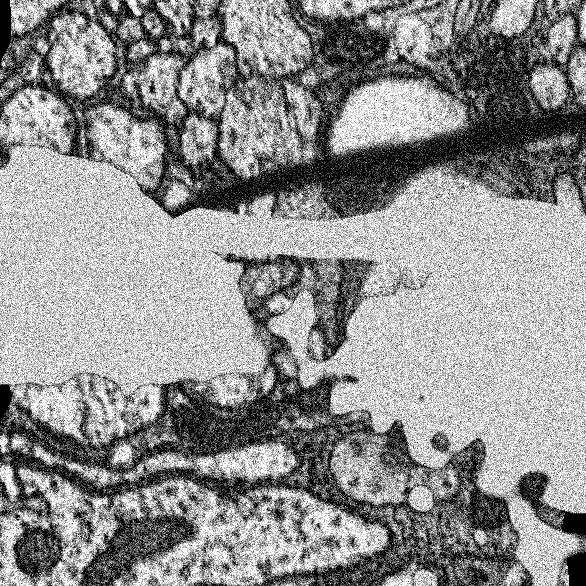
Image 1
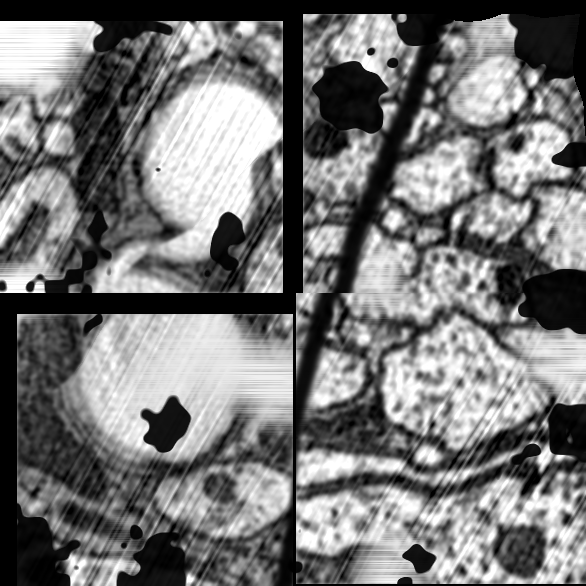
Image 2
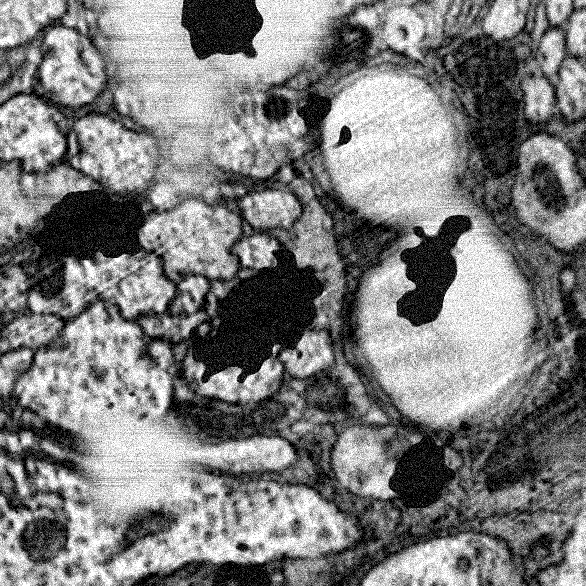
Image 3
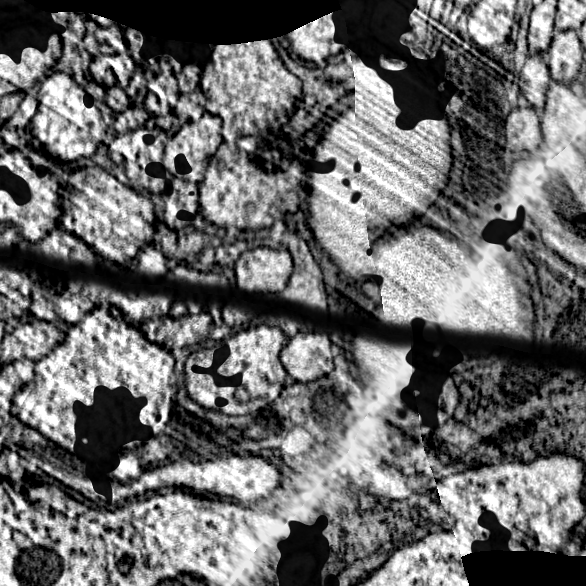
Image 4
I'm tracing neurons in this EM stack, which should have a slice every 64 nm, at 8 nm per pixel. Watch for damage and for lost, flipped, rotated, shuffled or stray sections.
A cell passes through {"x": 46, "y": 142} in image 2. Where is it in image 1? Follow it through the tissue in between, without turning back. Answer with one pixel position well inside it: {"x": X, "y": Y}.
{"x": 548, "y": 84}

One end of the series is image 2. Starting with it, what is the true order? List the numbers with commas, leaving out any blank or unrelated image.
2, 4, 3, 1

